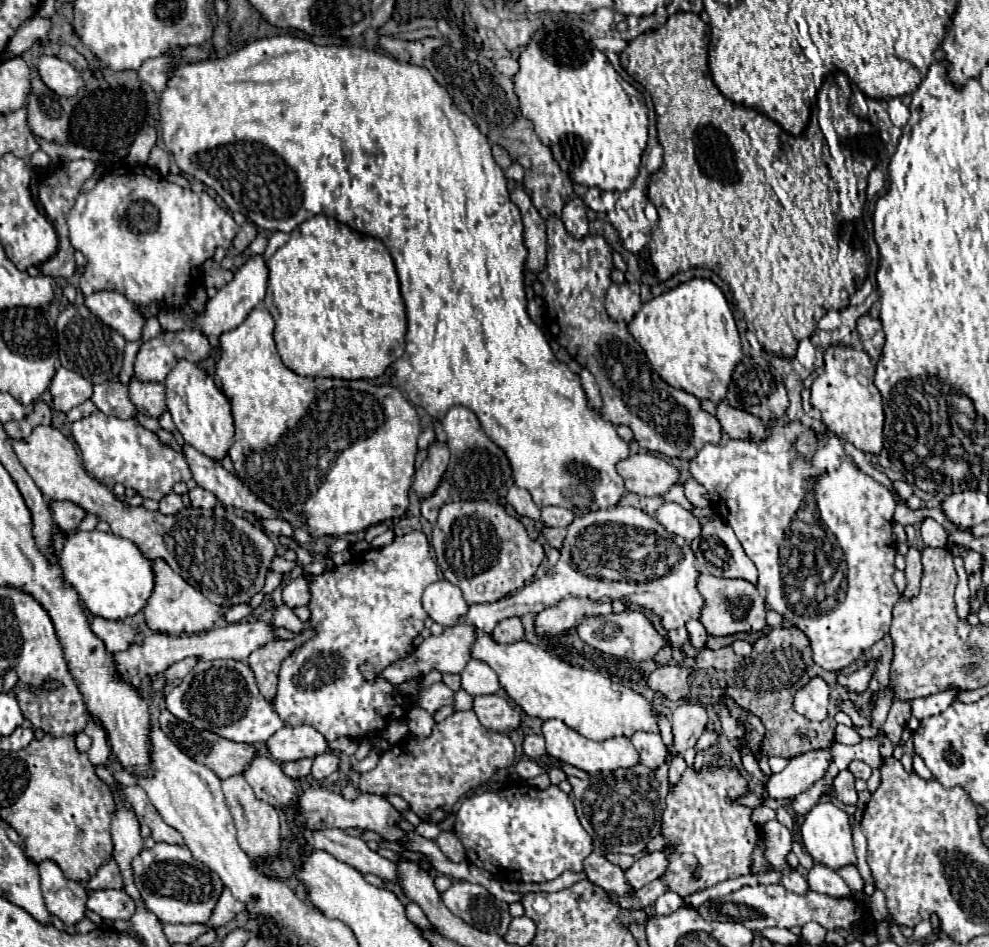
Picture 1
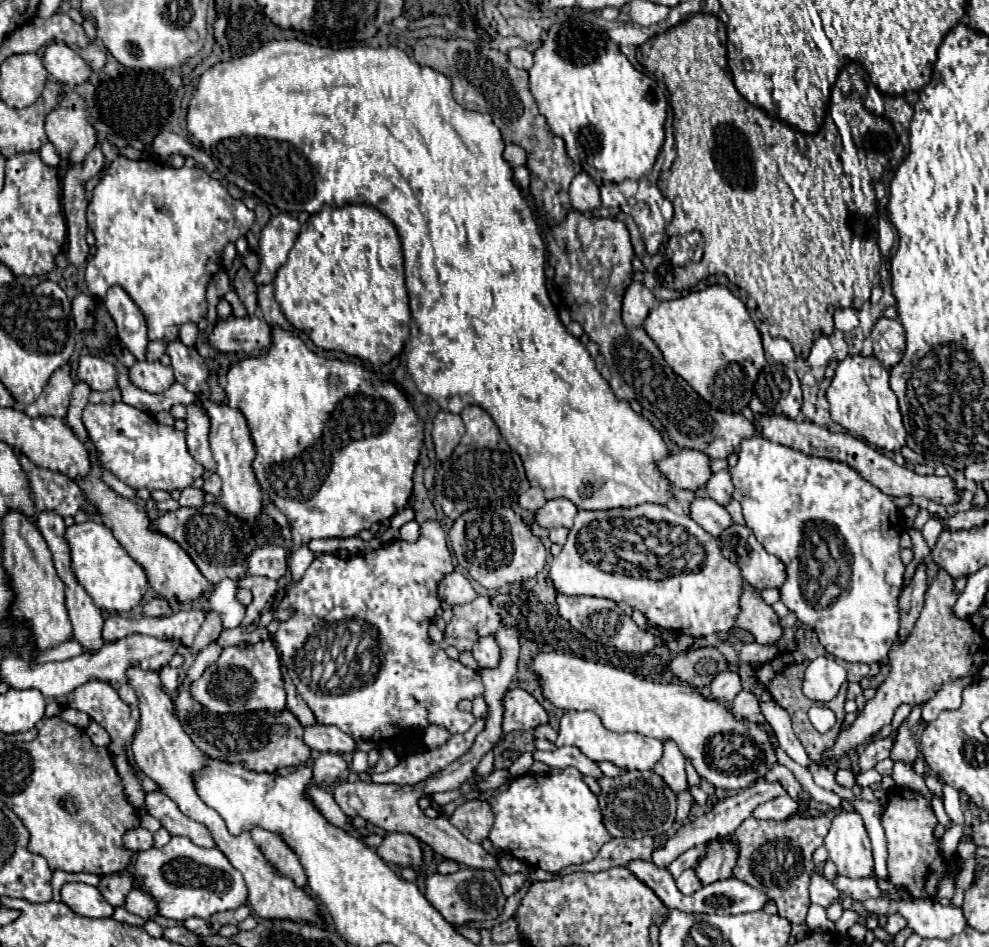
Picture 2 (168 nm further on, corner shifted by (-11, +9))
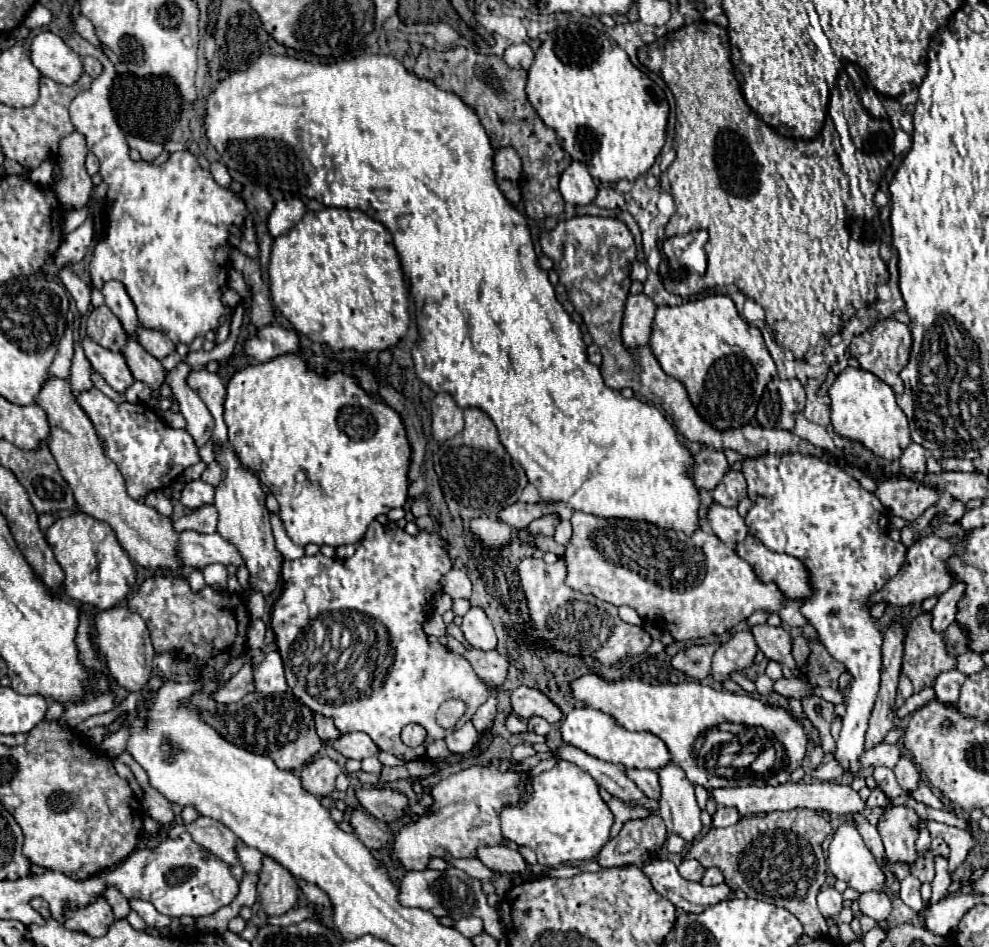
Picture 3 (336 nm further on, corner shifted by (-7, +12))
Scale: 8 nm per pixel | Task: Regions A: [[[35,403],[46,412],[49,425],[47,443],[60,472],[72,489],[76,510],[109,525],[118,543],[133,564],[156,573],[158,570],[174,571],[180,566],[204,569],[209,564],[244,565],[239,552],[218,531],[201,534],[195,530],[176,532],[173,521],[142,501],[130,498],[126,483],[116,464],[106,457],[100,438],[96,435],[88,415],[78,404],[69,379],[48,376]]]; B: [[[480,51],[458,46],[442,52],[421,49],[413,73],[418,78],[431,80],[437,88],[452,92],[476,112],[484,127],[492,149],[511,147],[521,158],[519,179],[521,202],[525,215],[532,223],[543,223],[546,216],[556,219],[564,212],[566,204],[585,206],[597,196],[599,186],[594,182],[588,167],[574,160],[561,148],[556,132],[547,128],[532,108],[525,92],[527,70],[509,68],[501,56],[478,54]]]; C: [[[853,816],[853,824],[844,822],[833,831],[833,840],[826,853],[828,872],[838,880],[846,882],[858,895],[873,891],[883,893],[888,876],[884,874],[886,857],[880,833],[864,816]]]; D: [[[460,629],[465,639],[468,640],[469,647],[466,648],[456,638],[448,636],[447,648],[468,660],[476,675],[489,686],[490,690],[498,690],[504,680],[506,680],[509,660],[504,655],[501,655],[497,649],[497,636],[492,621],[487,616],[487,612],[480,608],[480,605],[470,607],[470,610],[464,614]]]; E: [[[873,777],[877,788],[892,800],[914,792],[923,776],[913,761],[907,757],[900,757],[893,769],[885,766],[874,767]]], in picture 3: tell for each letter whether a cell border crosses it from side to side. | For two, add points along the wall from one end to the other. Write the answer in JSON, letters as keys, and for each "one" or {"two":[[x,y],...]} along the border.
{"A":{"two":[[179,533],[177,555],[182,564]]},"B":{"two":[[573,159],[559,176],[558,189],[565,202]]},"C":{"two":[[853,824],[867,849],[884,868]]},"D":{"two":[[469,647],[485,650],[496,649]]},"E":{"two":[[893,769],[896,782],[906,793]]}}

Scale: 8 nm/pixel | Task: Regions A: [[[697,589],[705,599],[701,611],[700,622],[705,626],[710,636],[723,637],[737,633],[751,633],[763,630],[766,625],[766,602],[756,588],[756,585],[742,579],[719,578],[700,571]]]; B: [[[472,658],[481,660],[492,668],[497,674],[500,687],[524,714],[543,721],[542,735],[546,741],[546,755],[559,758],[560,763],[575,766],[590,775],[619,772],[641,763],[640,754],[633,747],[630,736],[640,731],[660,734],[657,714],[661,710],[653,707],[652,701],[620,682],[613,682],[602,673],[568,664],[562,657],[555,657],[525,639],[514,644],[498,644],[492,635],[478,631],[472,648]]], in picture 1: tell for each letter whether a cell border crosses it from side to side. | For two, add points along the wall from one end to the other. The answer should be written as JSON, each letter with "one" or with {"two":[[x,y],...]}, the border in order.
{"A":"one","B":{"two":[[544,723],[551,718],[560,719],[596,741],[618,735],[629,738]]}}

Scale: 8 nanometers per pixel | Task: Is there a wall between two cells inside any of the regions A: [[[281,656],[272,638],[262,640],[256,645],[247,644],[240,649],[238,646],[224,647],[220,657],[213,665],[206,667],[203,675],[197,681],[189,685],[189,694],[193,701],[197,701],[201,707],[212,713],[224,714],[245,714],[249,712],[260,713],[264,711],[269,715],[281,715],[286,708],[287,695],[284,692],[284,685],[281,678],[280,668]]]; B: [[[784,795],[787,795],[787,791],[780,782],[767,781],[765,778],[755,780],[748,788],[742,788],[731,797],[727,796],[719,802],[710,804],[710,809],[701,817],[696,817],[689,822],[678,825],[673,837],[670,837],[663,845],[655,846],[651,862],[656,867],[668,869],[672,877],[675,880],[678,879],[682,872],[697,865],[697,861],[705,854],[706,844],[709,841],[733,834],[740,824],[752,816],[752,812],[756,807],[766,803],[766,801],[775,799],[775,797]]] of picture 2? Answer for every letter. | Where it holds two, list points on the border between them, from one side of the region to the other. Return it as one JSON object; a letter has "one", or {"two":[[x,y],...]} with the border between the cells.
{"A":"one","B":{"two":[[705,844],[685,850],[667,868]]}}

